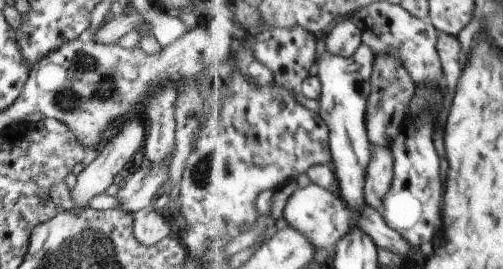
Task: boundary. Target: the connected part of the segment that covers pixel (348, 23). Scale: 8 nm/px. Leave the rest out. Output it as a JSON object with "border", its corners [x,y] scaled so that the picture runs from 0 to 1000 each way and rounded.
{"border":[[[700,67],[674,82],[648,134],[648,175],[662,204],[706,212],[722,171],[726,115]]]}

